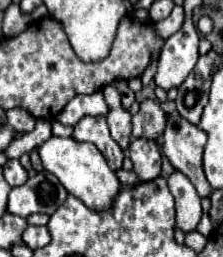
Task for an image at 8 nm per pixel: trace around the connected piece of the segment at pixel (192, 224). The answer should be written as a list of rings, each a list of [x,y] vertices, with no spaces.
[[[175,171],[169,177],[169,191],[175,197],[175,209],[177,209],[177,227],[183,233],[191,233],[197,229],[199,219],[201,219],[201,199],[195,191],[195,187],[191,187],[191,181]]]

